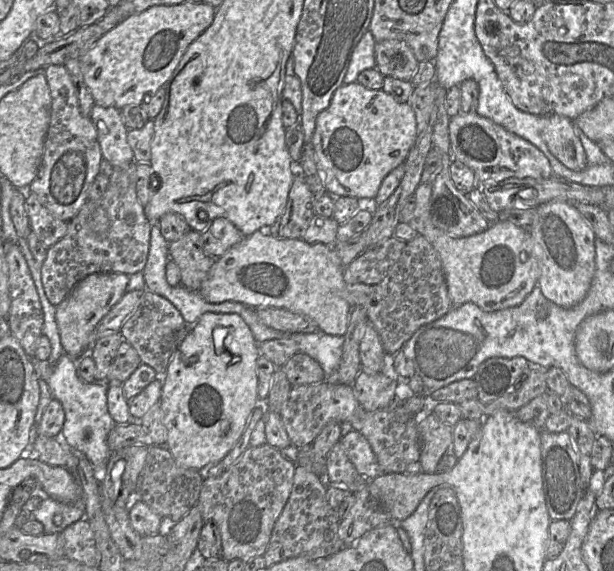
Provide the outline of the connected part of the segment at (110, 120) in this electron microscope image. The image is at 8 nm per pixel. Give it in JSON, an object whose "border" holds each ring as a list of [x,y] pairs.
{"border":[[[94,103],[89,116],[96,128],[102,157],[113,167],[132,163],[134,155],[127,142],[128,130],[120,110]]]}

